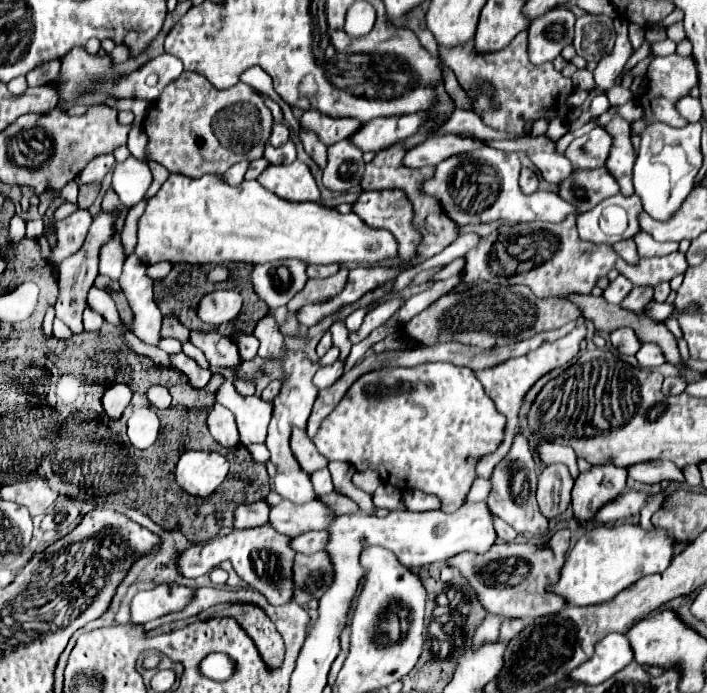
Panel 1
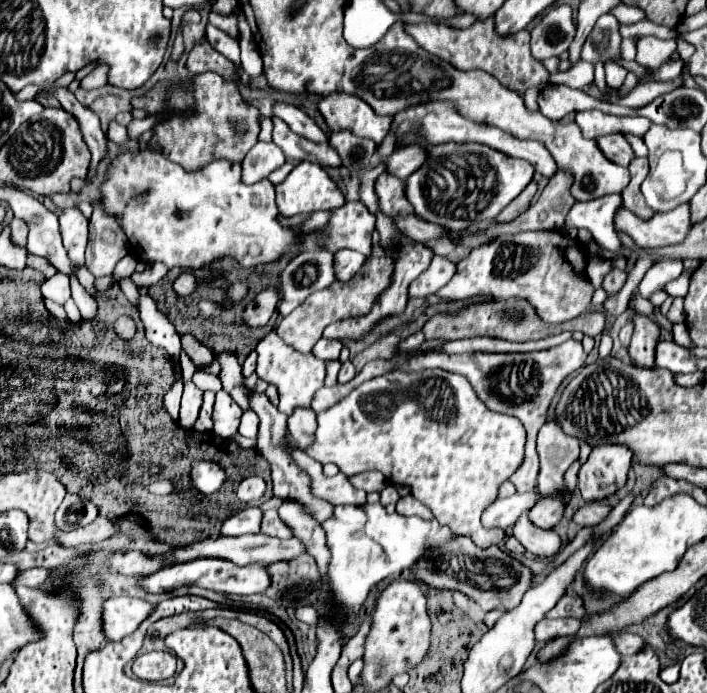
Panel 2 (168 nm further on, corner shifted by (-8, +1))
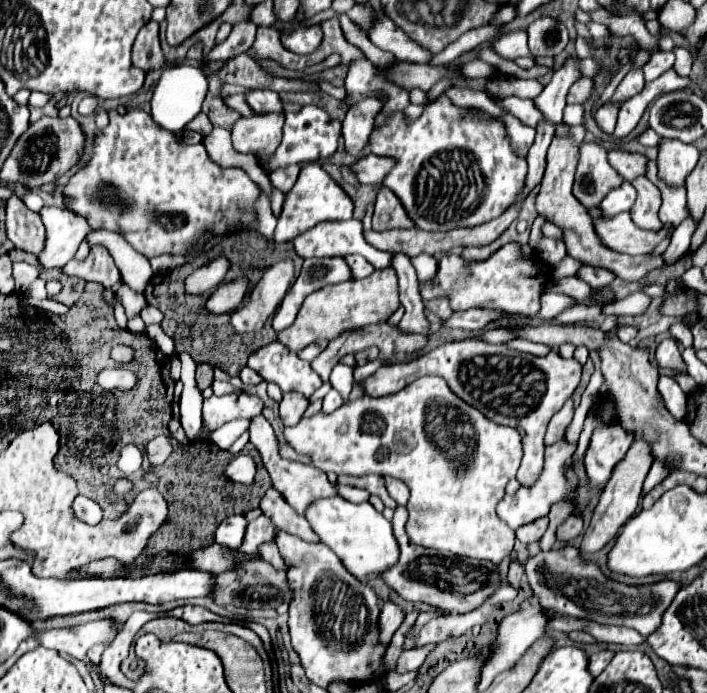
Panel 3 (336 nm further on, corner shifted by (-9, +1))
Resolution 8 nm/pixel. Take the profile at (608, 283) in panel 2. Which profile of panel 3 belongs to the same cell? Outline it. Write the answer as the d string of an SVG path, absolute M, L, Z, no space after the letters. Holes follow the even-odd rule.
M582 265L582 267L576 271L576 275L578 275L578 279L582 279L584 283L588 283L592 289L596 289L596 287L606 287L606 285L614 279L614 275L612 275L610 271L598 269L598 267L592 267L592 265Z

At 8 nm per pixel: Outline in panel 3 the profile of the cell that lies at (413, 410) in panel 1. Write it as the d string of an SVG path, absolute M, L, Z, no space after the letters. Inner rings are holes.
M420 377L412 385L404 387L398 395L390 397L374 399L362 395L356 401L348 401L336 409L332 415L324 415L320 411L310 419L302 419L294 427L284 427L284 437L290 447L308 455L312 465L320 471L334 471L336 475L378 473L404 481L410 489L410 499L406 505L406 533L414 543L448 551L456 557L490 561L494 565L512 553L514 531L498 519L496 505L506 495L504 489L508 481L516 477L522 459L520 433L512 427L504 427L486 419L478 409L460 401L448 389L442 377ZM458 451L466 451L466 459L462 461L469 461L468 465L462 465L462 469L456 469L456 463L450 461L460 455Z

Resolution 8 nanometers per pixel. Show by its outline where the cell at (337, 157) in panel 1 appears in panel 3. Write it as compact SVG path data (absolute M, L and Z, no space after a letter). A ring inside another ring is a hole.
M374 97L362 99L360 103L354 103L348 109L342 121L342 137L350 155L358 157L360 151L368 145L368 135L374 127L374 119L378 111L382 111L382 101Z

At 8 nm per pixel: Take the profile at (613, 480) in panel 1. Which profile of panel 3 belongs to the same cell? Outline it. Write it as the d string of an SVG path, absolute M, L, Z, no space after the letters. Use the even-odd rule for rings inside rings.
M620 425L594 429L590 447L584 457L584 465L590 481L596 483L598 487L604 487L614 467L624 459L632 441L634 435L624 431Z

